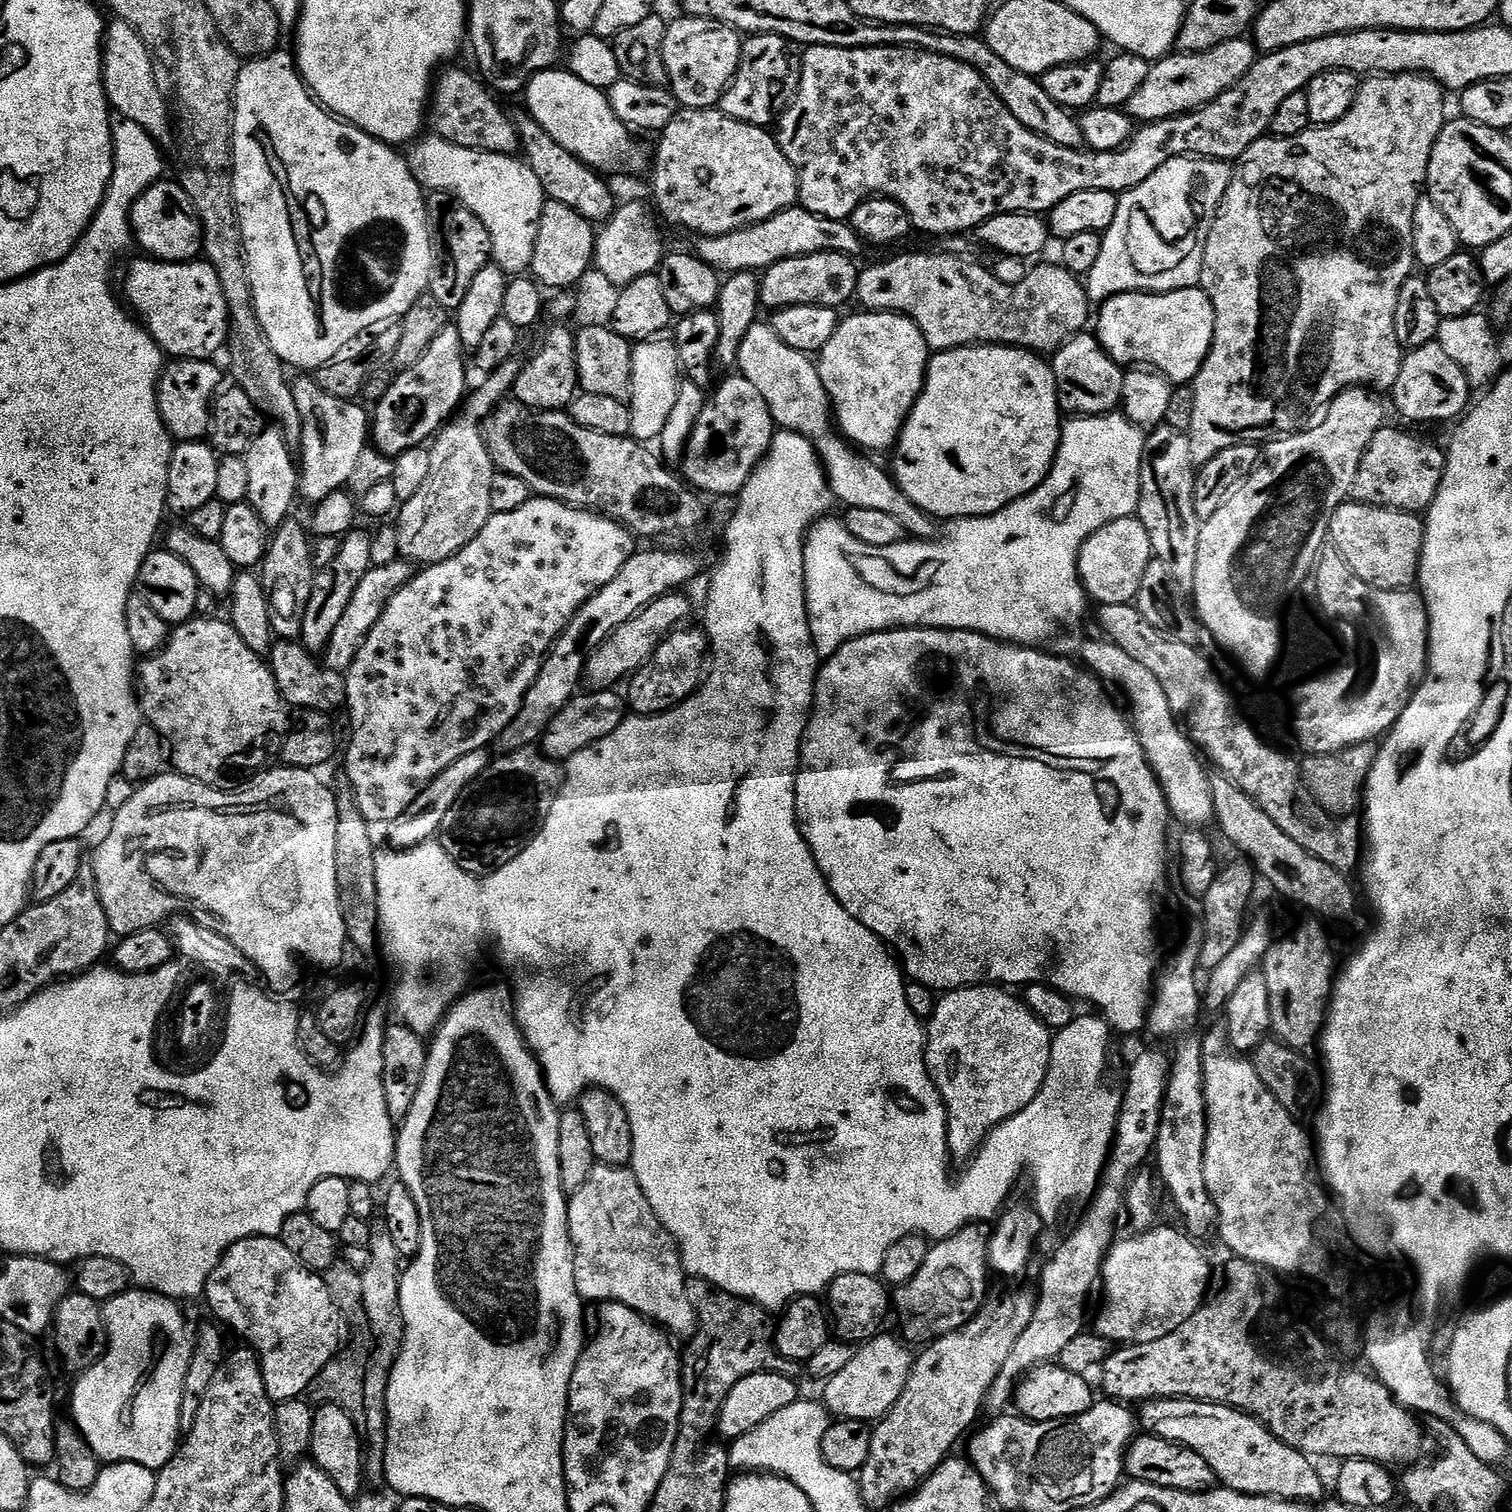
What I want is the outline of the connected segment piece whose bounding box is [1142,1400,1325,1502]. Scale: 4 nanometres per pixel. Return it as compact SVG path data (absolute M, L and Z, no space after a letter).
M1158 1400L1149 1403L1147 1408L1144 1420L1142 1416L1143 1431L1186 1446L1206 1458L1223 1487L1247 1496L1273 1496L1301 1502L1316 1502L1325 1495L1324 1484L1309 1457L1286 1446L1265 1424L1259 1424L1237 1408L1205 1400Z

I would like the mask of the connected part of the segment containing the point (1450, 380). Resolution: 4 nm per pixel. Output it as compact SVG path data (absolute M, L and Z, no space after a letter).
M1435 342L1413 348L1405 355L1402 370L1396 379L1394 395L1397 410L1406 419L1417 420L1420 424L1432 424L1435 420L1455 421L1470 408L1470 389L1466 374L1462 374L1462 369L1446 355L1446 350L1442 350L1442 346Z

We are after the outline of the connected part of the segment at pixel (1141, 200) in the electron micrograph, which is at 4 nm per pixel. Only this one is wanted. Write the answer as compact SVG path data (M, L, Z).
M1179 156L1170 158L1166 162L1166 166L1158 166L1158 170L1154 170L1154 174L1150 174L1150 178L1146 178L1146 182L1142 182L1142 186L1123 193L1118 202L1118 214L1114 214L1114 222L1110 222L1108 229L1101 235L1102 250L1098 253L1098 262L1094 262L1094 270L1090 270L1086 277L1089 301L1107 302L1112 296L1123 292L1170 292L1197 287L1202 274L1202 254L1206 246L1206 238L1210 234L1212 219L1215 218L1218 206L1230 186L1233 171L1233 165L1227 160L1205 160L1198 156Z

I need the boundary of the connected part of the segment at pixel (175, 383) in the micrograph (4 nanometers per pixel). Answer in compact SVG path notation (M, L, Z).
M173 359L165 363L164 371L160 374L160 383L156 385L156 396L160 399L160 417L173 441L186 440L203 441L209 435L212 423L212 405L221 391L220 368L212 360L181 360Z

